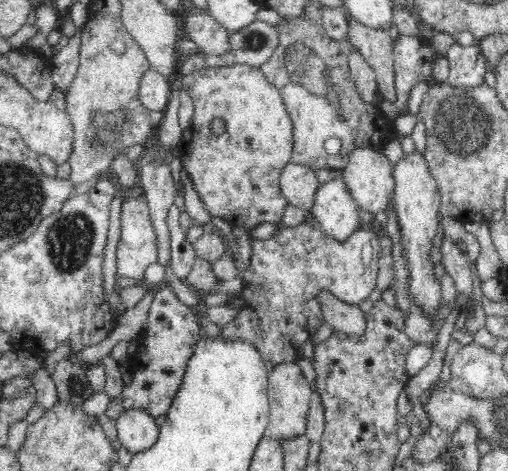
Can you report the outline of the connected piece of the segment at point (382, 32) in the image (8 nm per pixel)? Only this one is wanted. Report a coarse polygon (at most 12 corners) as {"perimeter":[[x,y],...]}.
{"perimeter":[[349,18],[346,40],[376,75],[381,99],[397,101],[387,28]]}

